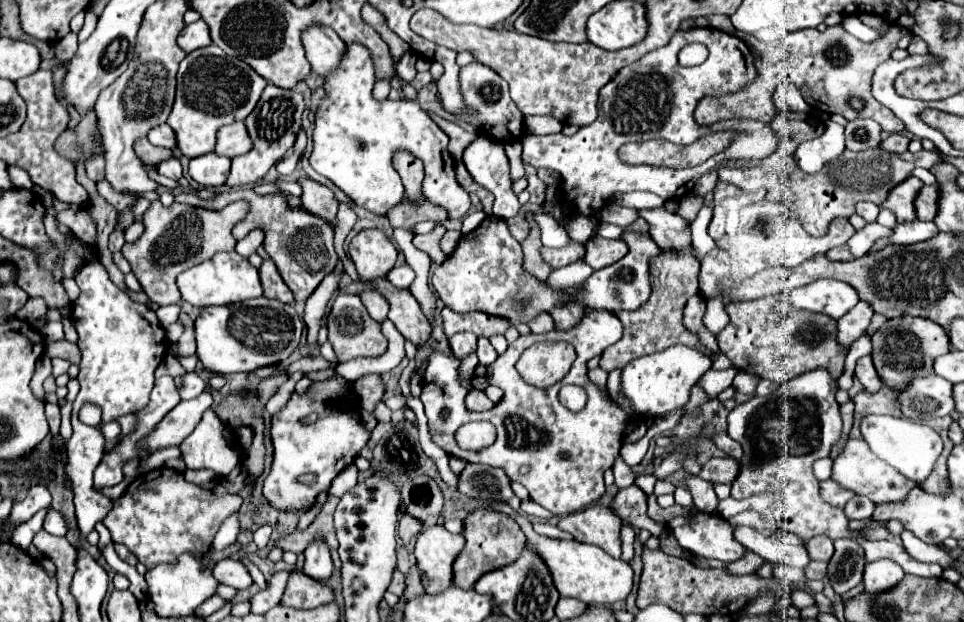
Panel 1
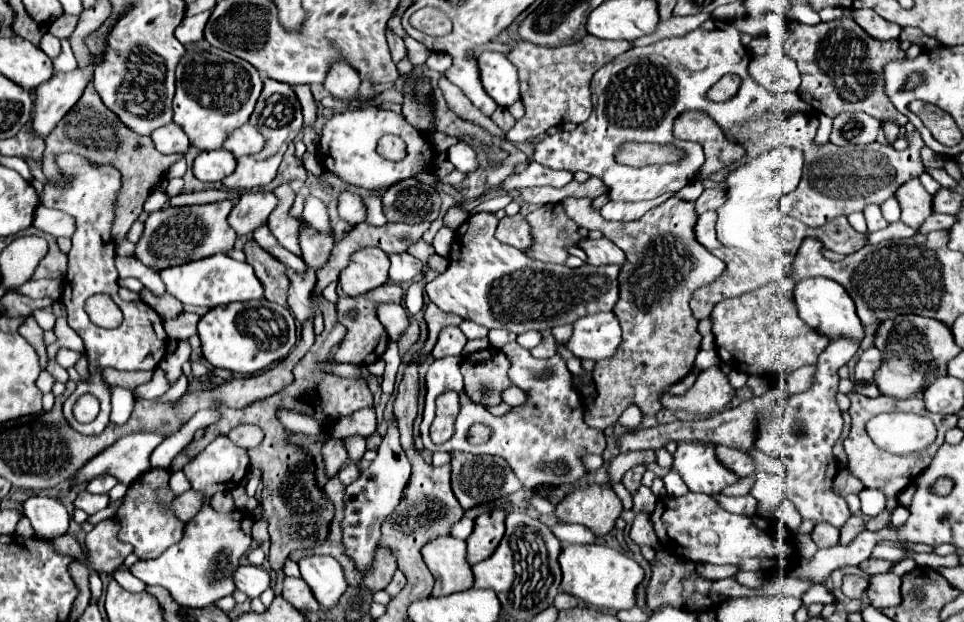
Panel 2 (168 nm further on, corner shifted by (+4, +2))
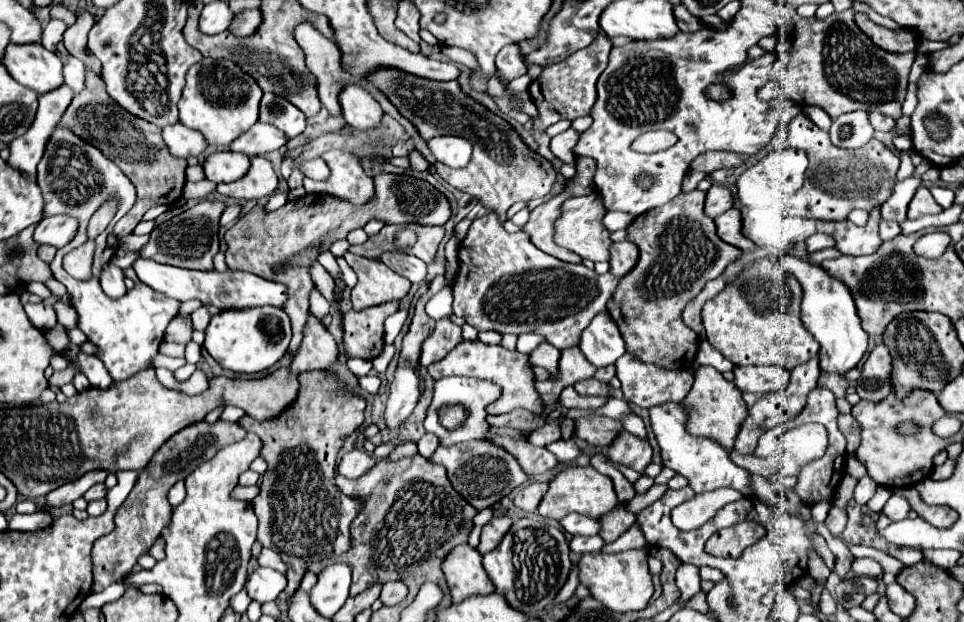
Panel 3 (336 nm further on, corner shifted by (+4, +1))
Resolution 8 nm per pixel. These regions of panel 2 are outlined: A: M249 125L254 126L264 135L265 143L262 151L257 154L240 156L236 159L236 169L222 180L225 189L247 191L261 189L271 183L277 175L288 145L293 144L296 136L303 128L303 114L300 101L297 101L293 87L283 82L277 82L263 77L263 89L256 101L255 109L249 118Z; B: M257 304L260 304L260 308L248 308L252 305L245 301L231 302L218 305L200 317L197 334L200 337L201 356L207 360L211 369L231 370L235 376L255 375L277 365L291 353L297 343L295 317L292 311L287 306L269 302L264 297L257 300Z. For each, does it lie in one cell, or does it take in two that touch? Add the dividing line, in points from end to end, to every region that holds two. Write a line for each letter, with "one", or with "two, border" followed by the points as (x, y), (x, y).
A: one
B: one

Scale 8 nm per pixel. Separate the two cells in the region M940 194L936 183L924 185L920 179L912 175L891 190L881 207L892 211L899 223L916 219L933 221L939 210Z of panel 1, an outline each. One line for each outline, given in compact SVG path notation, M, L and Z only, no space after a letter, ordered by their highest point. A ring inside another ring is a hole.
M907 178L904 183L897 184L888 194L881 207L892 211L899 223L907 223L917 219L915 200L924 186L920 179Z
M936 183L934 185L924 185L918 197L915 200L915 210L917 213L917 219L923 221L933 221L937 216L939 210L939 186Z

